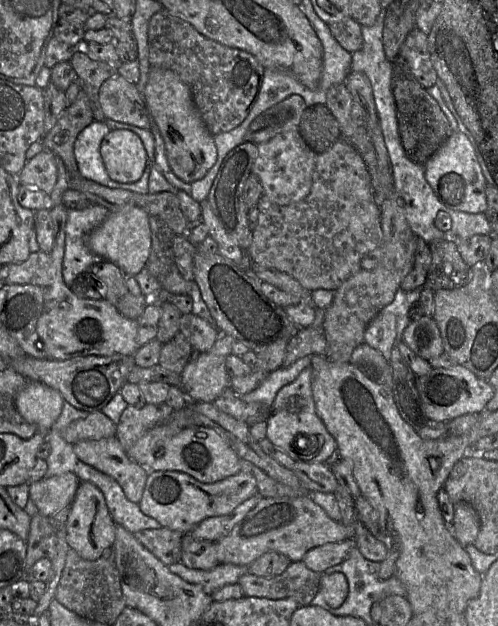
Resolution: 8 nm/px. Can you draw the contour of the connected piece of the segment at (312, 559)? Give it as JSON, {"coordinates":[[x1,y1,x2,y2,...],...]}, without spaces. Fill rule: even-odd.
{"coordinates":[[354,538,342,542,326,543,309,550,302,561,312,571,323,574,329,567,344,562,354,547,357,547]]}

